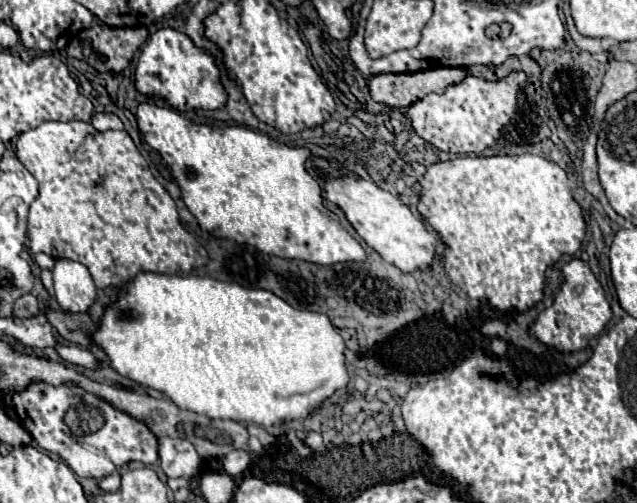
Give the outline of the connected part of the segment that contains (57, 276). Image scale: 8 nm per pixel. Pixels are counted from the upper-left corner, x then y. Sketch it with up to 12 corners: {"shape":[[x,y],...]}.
{"shape":[[58,259],[56,301],[66,313],[88,313],[96,287],[82,263]]}

